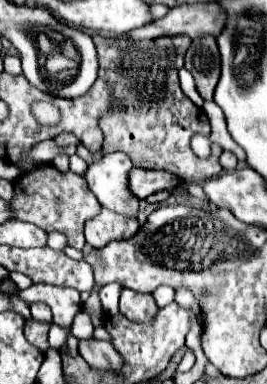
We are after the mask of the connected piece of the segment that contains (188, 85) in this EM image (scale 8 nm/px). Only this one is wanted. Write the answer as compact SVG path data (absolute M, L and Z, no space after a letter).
M180 69L178 71L178 75L180 75L180 85L182 85L182 91L188 95L188 99L196 105L196 107L202 107L202 97L198 95L198 91L196 91L196 87L194 87L194 79L192 79L192 75L186 71L186 69Z

